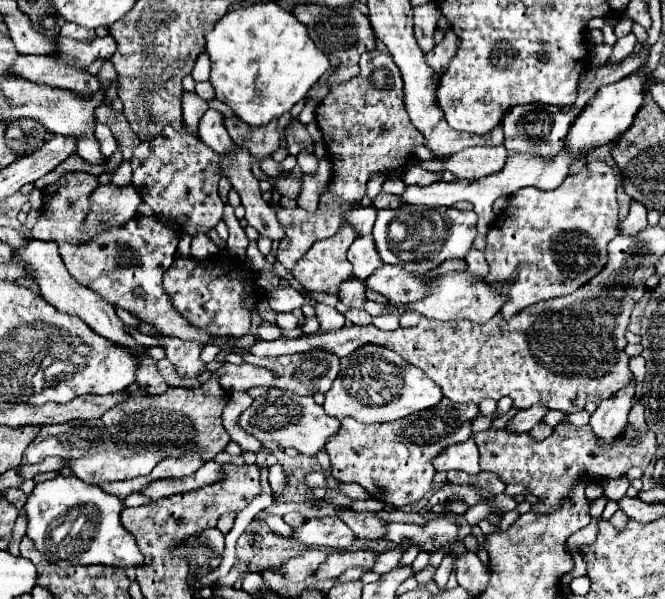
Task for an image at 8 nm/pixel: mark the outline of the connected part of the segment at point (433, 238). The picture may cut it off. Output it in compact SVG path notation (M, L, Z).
M396 208L380 210L372 238L378 256L386 264L402 266L406 272L428 272L444 260L464 258L476 238L476 214L458 208Z

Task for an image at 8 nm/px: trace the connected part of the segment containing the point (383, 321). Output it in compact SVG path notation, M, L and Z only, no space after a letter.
M388 306L388 310L380 316L376 316L372 320L372 324L380 330L396 330L396 328L400 328L400 312L394 306Z

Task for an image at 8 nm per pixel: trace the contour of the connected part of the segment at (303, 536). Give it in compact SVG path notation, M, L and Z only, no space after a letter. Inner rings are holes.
M332 516L332 518L308 520L304 528L294 532L294 540L300 540L308 546L330 546L340 550L350 546L356 540L356 536L340 518Z

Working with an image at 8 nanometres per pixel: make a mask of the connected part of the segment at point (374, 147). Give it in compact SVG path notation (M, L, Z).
M372 50L372 52L364 52L360 56L358 64L360 64L360 74L348 82L334 84L330 94L316 108L316 122L324 134L326 148L328 148L330 160L332 160L332 172L334 172L334 176L330 180L328 194L324 194L320 198L320 206L314 214L308 214L302 208L294 208L294 210L280 208L278 210L278 220L286 230L286 238L278 246L278 262L288 272L292 272L294 262L300 260L314 242L330 238L338 232L338 228L342 224L342 214L356 208L356 200L366 194L366 182L372 172L384 172L384 170L386 172L402 172L402 168L408 164L410 148L414 144L424 142L420 132L408 120L408 112L404 108L404 94L402 94L402 76L400 76L400 70L396 68L392 56L388 56L380 50Z

